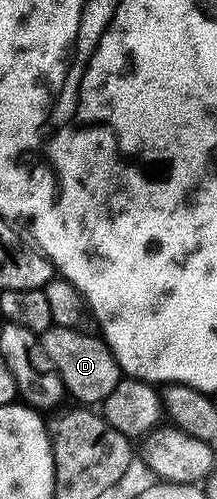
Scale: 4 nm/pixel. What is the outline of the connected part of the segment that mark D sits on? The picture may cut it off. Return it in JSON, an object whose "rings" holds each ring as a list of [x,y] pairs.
{"rings":[[[53,326],[39,341],[48,363],[65,385],[66,395],[81,404],[102,404],[113,393],[115,386],[123,379],[123,371],[115,356],[100,337],[91,338],[82,329],[72,330]]]}

